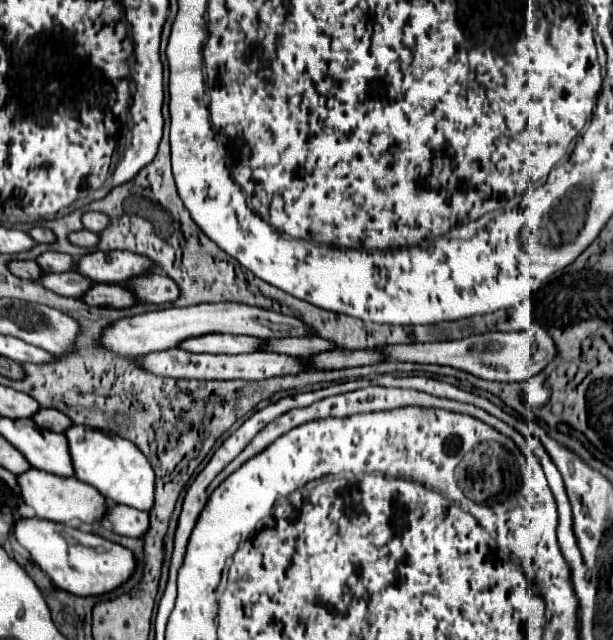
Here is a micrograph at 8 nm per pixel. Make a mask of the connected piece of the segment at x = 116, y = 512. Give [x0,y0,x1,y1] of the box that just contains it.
[106,505,150,537]

